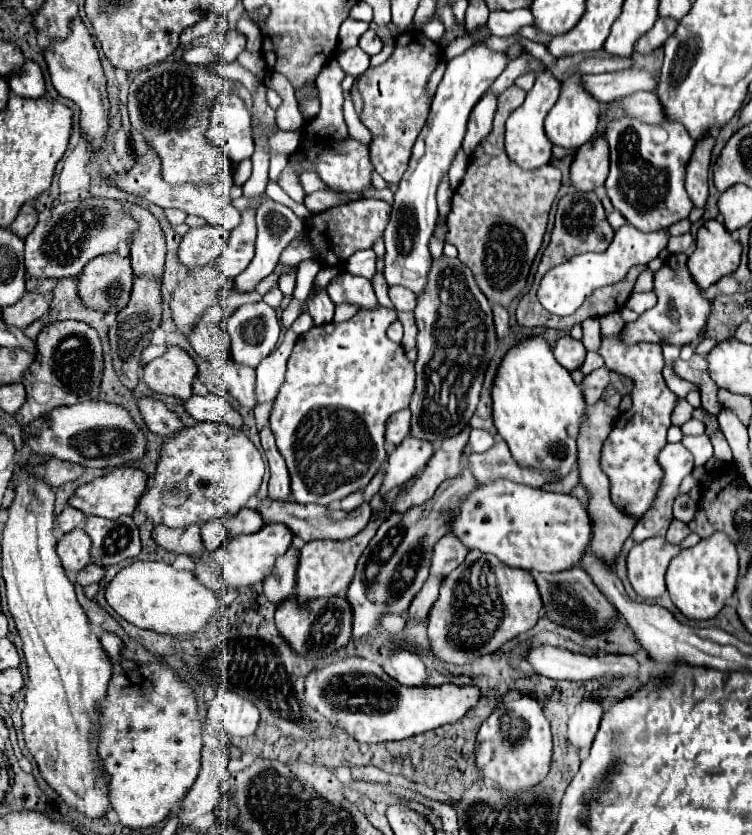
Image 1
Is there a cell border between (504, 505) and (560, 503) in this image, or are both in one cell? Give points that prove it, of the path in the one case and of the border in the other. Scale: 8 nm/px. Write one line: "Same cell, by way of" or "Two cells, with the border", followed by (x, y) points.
Same cell, by way of (501, 502)

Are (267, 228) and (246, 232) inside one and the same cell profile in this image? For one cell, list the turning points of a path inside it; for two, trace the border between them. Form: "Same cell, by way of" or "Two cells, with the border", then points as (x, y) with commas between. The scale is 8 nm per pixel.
Two cells, with the border (235, 279), (236, 276), (239, 276), (248, 268), (255, 256), (255, 241), (257, 238), (255, 215), (257, 209)

